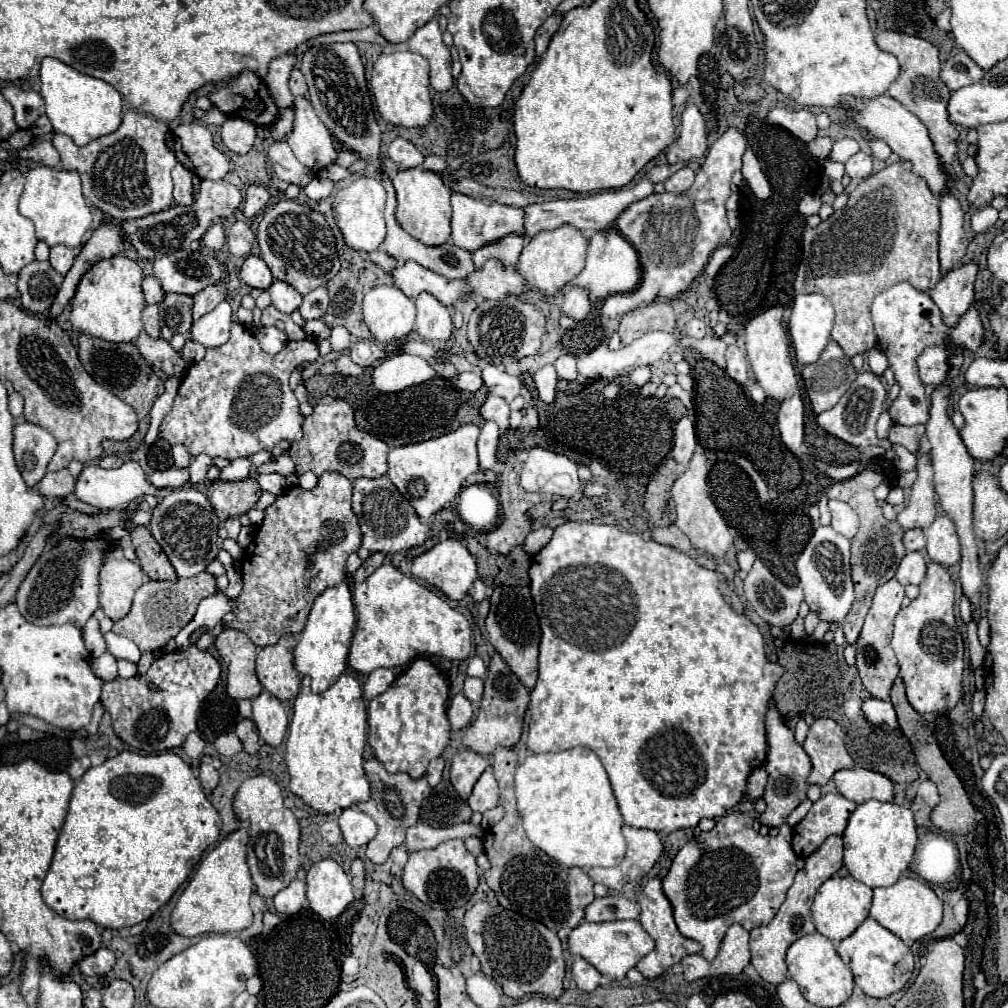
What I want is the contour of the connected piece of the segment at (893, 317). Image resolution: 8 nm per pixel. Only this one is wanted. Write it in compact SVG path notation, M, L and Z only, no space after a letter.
M898 283L874 299L872 321L878 335L878 349L888 357L888 363L894 369L896 381L900 383L900 395L892 401L888 409L892 423L910 425L910 427L924 425L928 421L928 397L926 397L924 385L920 383L920 377L916 375L916 355L920 355L920 351L924 351L924 347L930 347L930 345L944 347L946 337L956 339L956 343L960 343L960 347L964 349L976 349L984 337L978 309L972 305L968 309L968 315L960 319L956 331L948 331L948 327L944 327L940 309L936 307L936 303L932 303L928 293L914 289L910 283Z

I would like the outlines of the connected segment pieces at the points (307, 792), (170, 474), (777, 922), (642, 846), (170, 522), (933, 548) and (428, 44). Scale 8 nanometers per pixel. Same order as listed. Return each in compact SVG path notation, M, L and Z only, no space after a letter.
M342 673L338 681L324 693L312 693L308 677L302 679L294 713L288 723L286 765L290 771L290 789L302 797L312 809L334 813L370 799L370 783L362 767L366 745L366 699L358 681Z
M166 469L166 471L156 471L156 473L150 475L150 483L156 485L156 487L178 489L188 481L190 481L188 469Z
M830 835L812 855L808 855L804 859L804 867L796 873L794 885L788 889L786 893L786 901L782 903L782 907L778 909L776 917L764 925L764 927L756 927L750 931L750 951L752 951L752 965L758 971L758 975L772 983L772 985L780 985L786 979L786 949L800 937L814 933L816 927L812 923L812 915L810 915L810 905L812 899L818 891L818 887L834 877L842 867L842 837L838 835Z
M624 825L622 833L628 843L624 861L610 869L592 867L586 871L594 883L602 883L616 893L626 893L640 885L642 877L652 869L662 853L662 841L656 831Z
M196 489L172 491L168 497L160 499L158 507L152 509L150 531L168 555L178 577L194 577L202 573L218 555L218 517L206 495Z
M946 515L936 517L936 521L926 531L926 537L928 537L926 551L934 563L950 567L960 561L958 535L956 535L954 523Z
M432 19L422 25L410 39L408 49L420 53L430 63L430 85L434 91L448 91L454 85L452 79L452 57L450 49L442 41L442 31L438 21Z

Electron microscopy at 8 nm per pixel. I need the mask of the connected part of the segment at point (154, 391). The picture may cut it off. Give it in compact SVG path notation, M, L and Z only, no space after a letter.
M80 335L80 339L78 339L78 357L80 357L84 369L92 375L92 379L96 379L96 383L100 383L104 389L112 391L116 397L120 397L122 401L132 405L136 409L136 413L138 413L138 421L140 421L138 433L128 443L108 441L106 439L102 443L104 451L112 453L112 455L124 455L124 453L134 451L144 441L144 435L146 435L148 423L150 423L150 409L152 409L156 397L164 393L162 379L144 361L144 357L138 353L134 343L110 343L110 341L104 341L104 339Z

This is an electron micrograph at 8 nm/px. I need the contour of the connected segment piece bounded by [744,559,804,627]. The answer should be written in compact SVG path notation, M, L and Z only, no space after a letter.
M760 559L754 561L752 569L744 579L744 595L754 611L776 627L786 627L798 617L800 601L804 593L800 587L788 587L774 577Z

